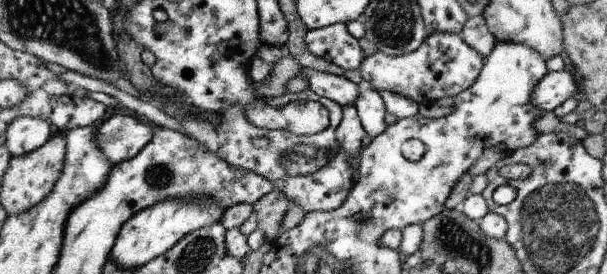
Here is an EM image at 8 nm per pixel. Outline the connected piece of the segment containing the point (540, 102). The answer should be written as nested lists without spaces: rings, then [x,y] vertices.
[[[560,70],[560,72],[550,72],[534,86],[532,104],[540,112],[554,111],[568,98],[576,94],[576,80],[570,70]]]

